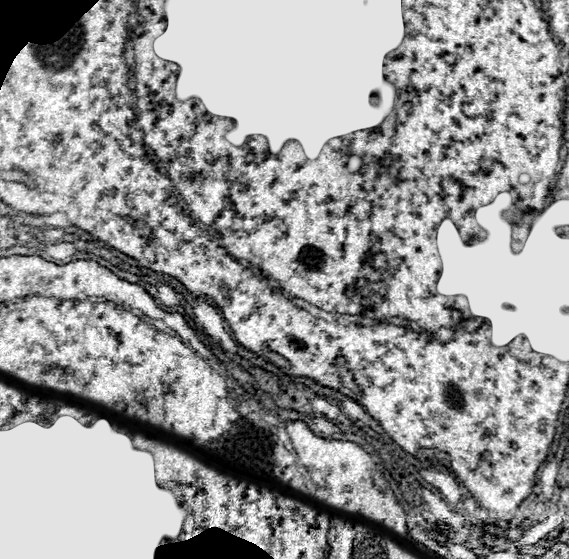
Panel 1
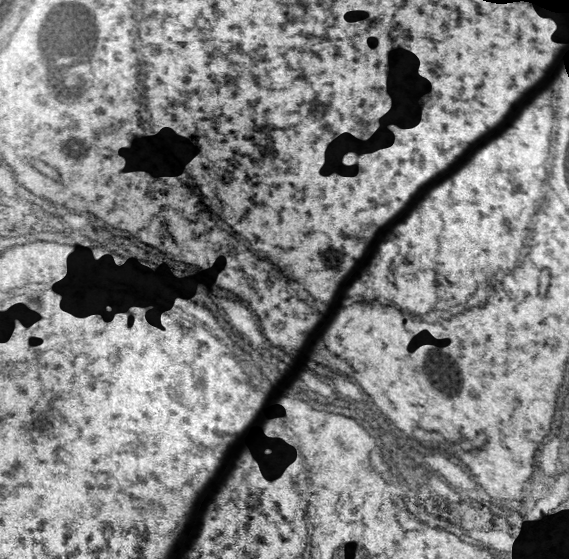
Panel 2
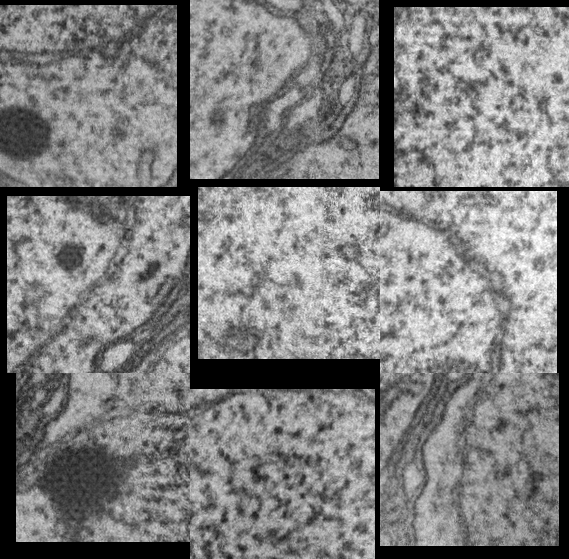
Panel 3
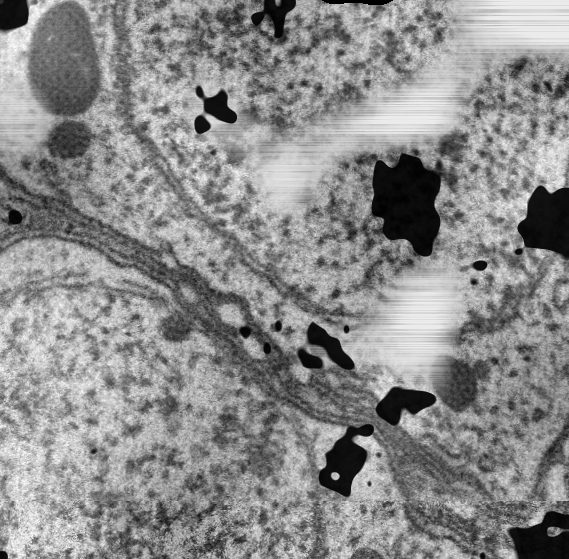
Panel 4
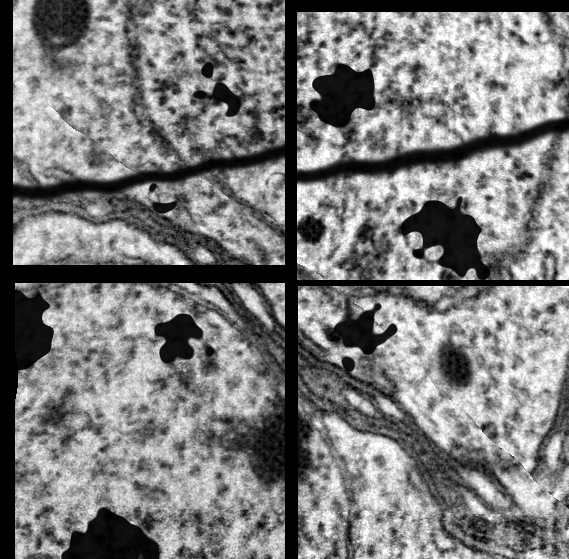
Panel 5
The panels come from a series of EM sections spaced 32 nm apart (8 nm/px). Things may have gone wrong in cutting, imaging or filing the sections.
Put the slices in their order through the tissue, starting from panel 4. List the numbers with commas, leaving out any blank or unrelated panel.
4, 2, 5, 1, 3

